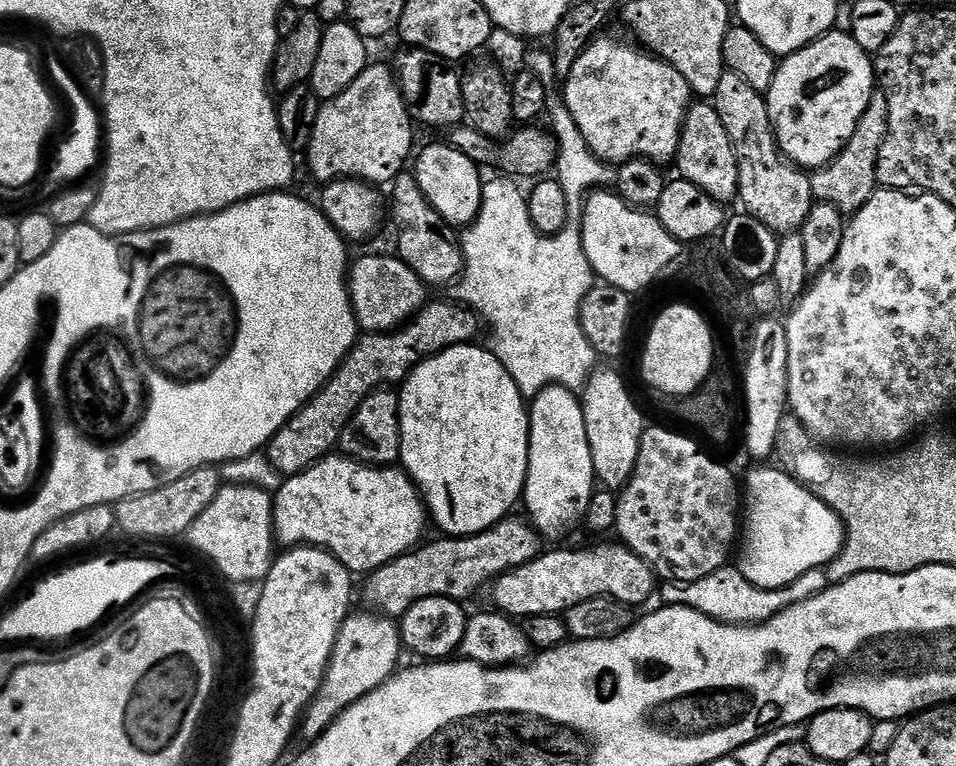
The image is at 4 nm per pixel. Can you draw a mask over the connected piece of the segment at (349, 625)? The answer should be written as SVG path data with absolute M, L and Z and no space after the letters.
M360 610L357 616L356 613L347 616L340 628L332 657L328 660L324 680L302 720L302 732L308 735L307 739L317 740L349 706L387 682L397 671L400 652L402 641L395 619L371 610Z

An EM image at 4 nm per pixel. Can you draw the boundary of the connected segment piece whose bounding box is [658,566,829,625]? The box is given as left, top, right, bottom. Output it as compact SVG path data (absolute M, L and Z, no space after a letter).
M725 566L710 574L706 578L698 578L689 584L668 582L659 589L658 596L665 605L684 604L687 608L698 610L710 618L720 620L724 624L763 624L780 612L791 607L792 604L802 603L804 600L817 596L829 585L828 574L824 568L815 568L802 578L798 578L787 588L755 588L740 572L739 567Z

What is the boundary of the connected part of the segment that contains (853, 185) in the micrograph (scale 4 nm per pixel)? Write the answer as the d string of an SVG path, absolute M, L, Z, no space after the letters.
M877 90L873 92L870 106L866 106L866 114L862 114L850 142L846 142L844 149L825 168L815 169L811 173L812 194L819 203L834 206L845 214L854 214L870 202L872 195L878 191L878 154L882 150L882 142L886 142L889 122L890 106L886 106L886 94L883 90Z

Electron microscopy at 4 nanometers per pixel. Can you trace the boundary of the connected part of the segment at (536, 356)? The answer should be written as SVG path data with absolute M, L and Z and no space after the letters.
M549 95L546 116L556 127L554 139L558 149L558 172L560 168L558 179L562 190L566 190L568 215L572 219L569 219L568 225L556 236L540 235L526 218L508 220L508 208L504 205L504 184L500 180L489 179L484 185L484 201L476 215L476 223L462 236L464 270L458 281L461 296L459 299L475 312L487 327L488 324L492 327L490 350L496 355L498 362L506 366L506 374L514 378L518 390L525 398L537 396L543 388L552 384L573 390L583 389L598 367L594 346L590 346L586 334L582 334L580 325L580 303L594 287L594 273L586 258L580 220L576 218L583 217L584 201L591 193L611 189L616 182L616 168L604 160L599 160L590 150L590 146L586 146L578 124L574 122L570 110L559 95Z

